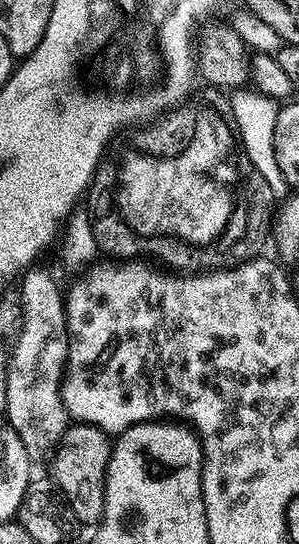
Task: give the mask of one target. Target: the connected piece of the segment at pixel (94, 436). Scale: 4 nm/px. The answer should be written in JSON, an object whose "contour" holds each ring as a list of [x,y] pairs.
{"contour":[[[73,423],[63,435],[53,455],[55,463],[51,467],[52,471],[50,470],[53,480],[67,496],[67,501],[75,512],[75,520],[80,526],[95,527],[103,519],[107,464],[110,463],[112,446],[112,438],[104,429],[99,429],[96,425]]]}

